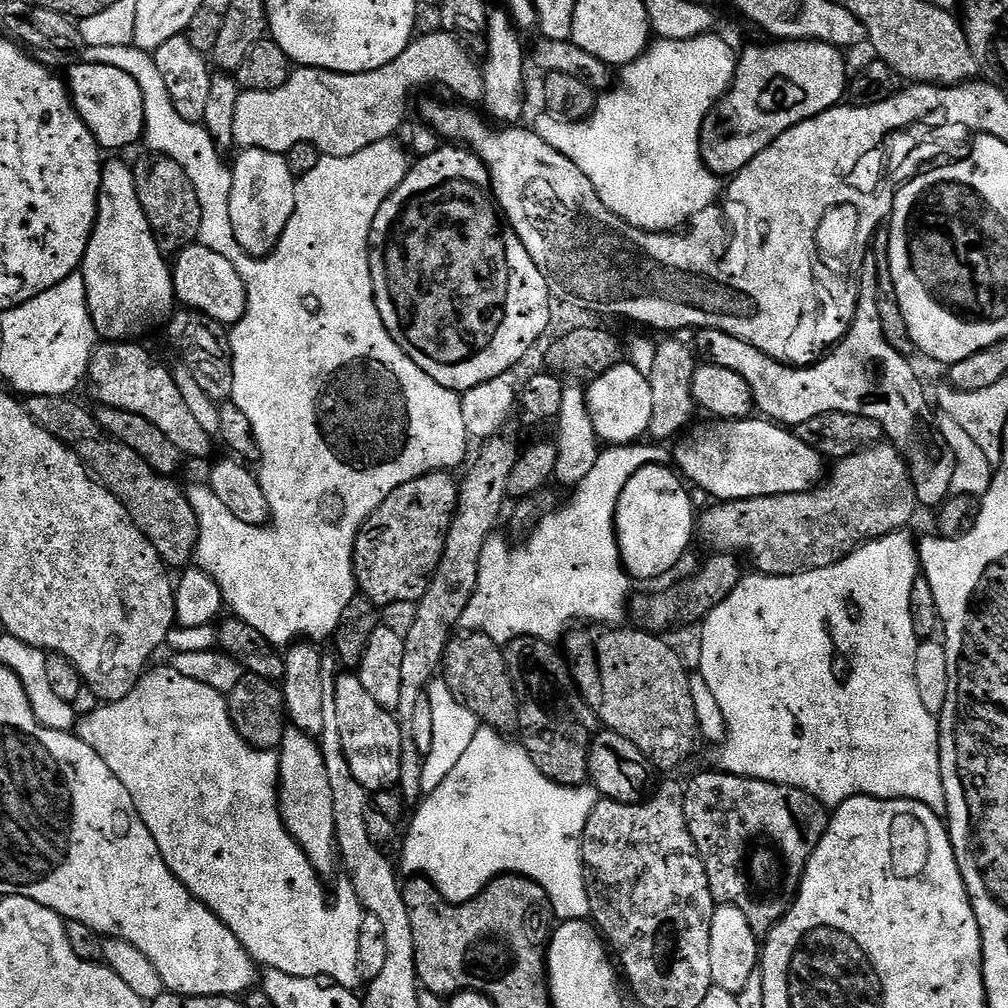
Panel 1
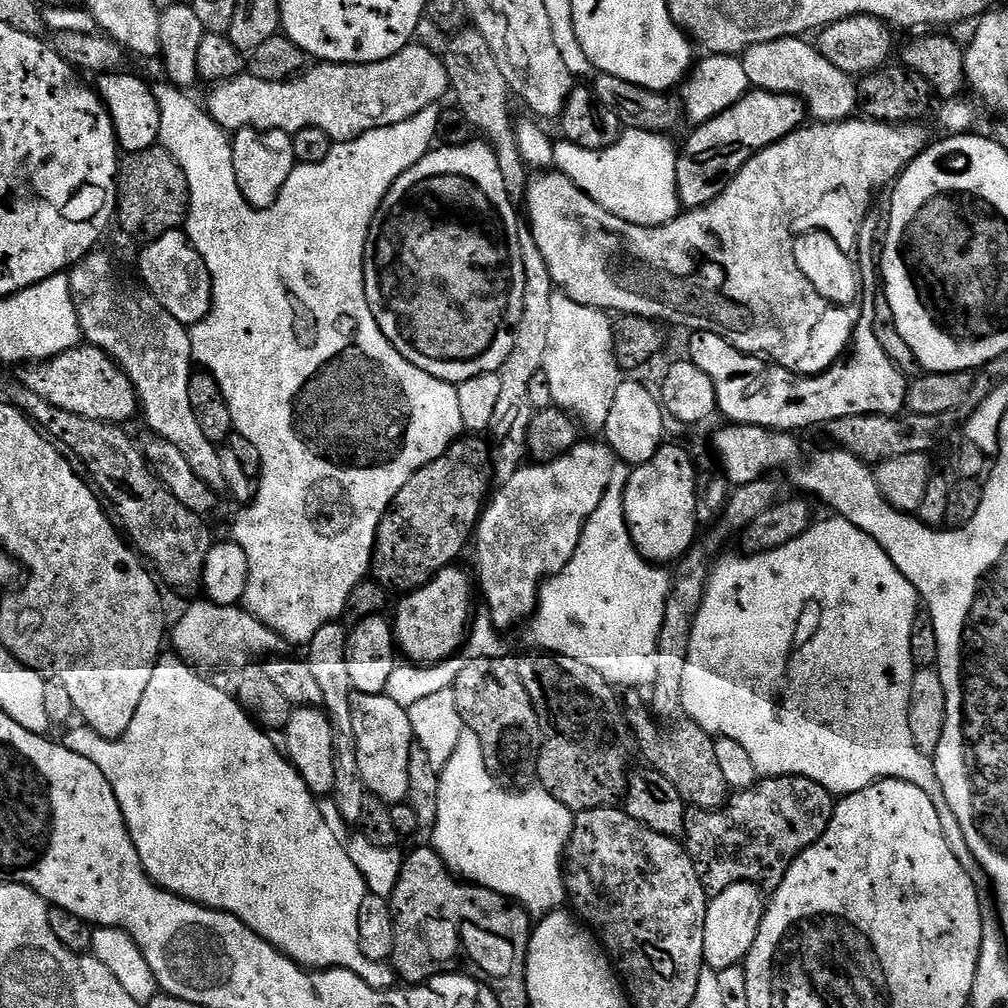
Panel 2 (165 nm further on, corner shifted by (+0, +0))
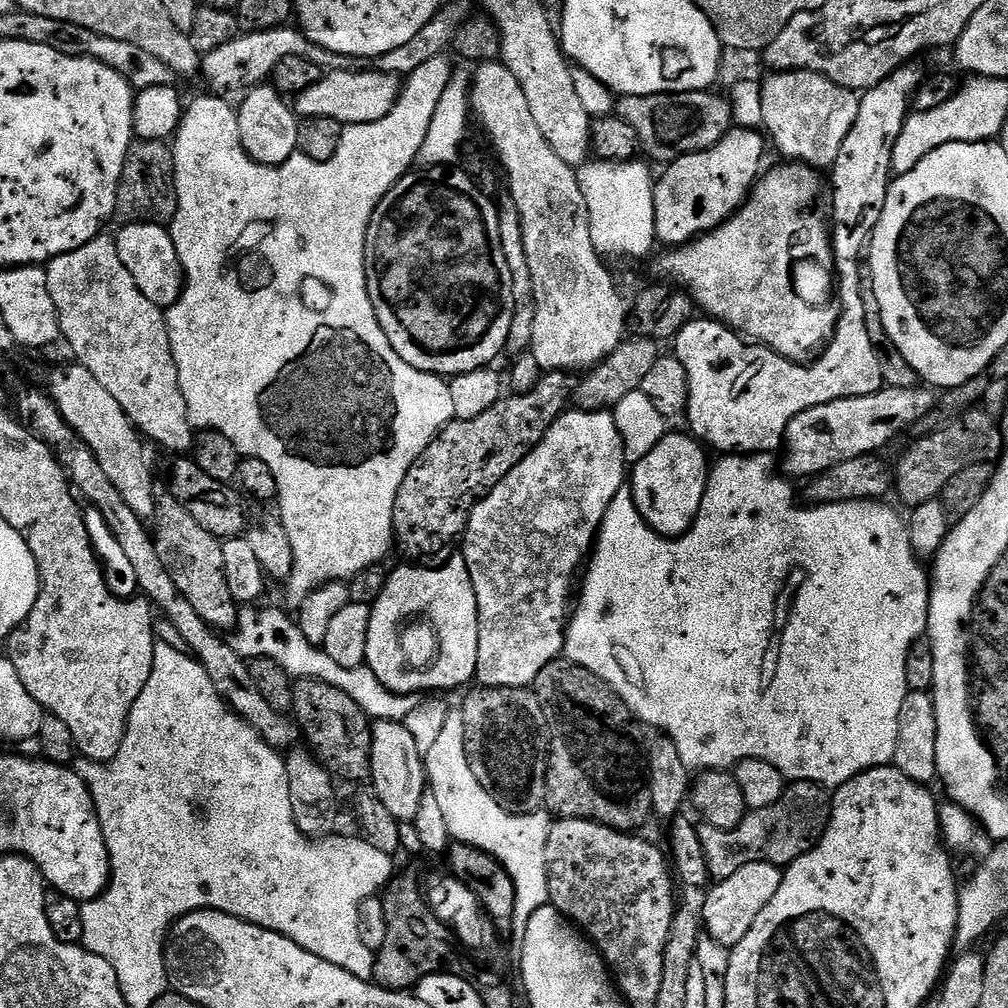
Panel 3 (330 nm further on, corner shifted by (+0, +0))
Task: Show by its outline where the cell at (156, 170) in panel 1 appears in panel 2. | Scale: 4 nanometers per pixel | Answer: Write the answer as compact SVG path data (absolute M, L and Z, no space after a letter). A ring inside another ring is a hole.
M162 146L154 148L147 148L141 152L129 152L119 161L118 171L116 174L116 210L118 213L118 224L124 227L124 232L128 236L133 236L139 242L147 242L149 240L157 240L162 238L162 234L167 232L174 232L183 229L186 224L186 213L188 211L188 183L186 182L186 174L183 168L178 166L178 162L171 156L171 154Z

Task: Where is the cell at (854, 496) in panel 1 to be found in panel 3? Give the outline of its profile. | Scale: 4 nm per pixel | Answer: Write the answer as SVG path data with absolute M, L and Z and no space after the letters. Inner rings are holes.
M969 410L963 416L945 423L934 432L921 435L920 441L905 454L894 468L894 492L907 506L925 504L937 499L944 487L954 478L975 464L999 461L1005 455L1004 436L1000 433L997 417L983 410Z

